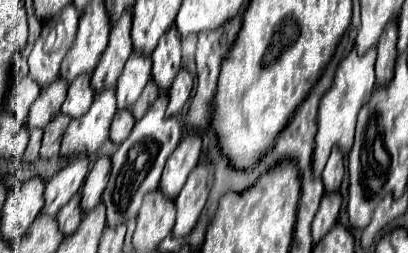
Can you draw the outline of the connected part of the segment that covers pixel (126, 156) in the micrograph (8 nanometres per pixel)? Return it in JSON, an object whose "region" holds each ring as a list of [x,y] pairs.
{"region":[[[162,94],[144,114],[142,120],[136,122],[132,134],[122,142],[118,152],[112,156],[112,174],[110,182],[106,186],[106,192],[102,194],[102,202],[106,204],[108,214],[108,226],[116,228],[118,224],[126,224],[130,218],[136,218],[142,206],[142,198],[148,192],[154,192],[160,184],[162,170],[166,166],[166,160],[176,150],[178,142],[182,140],[182,126],[176,116],[166,116],[168,98]]]}

